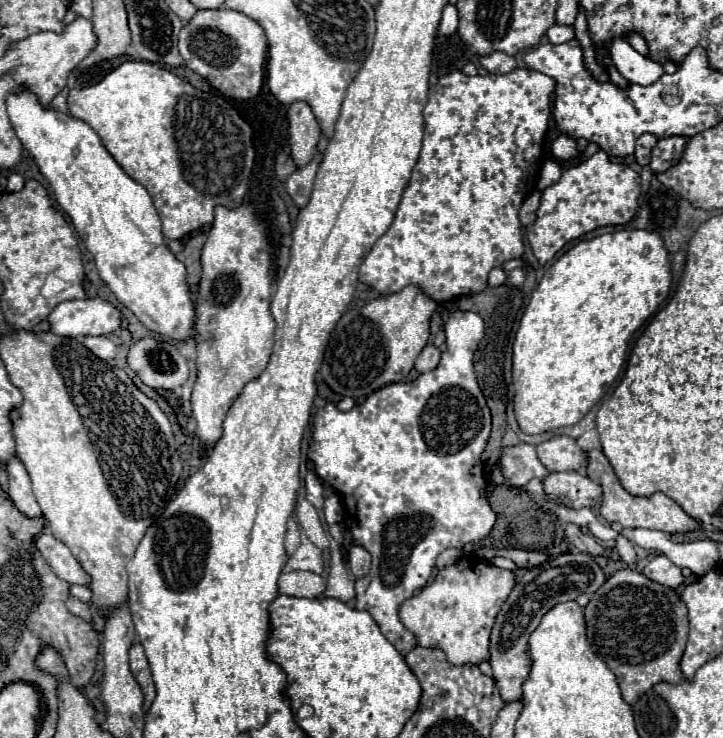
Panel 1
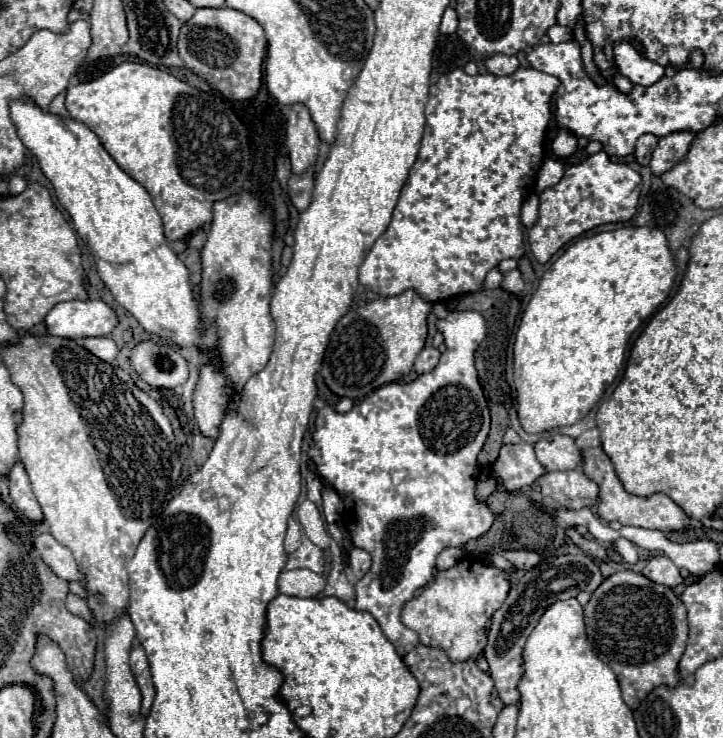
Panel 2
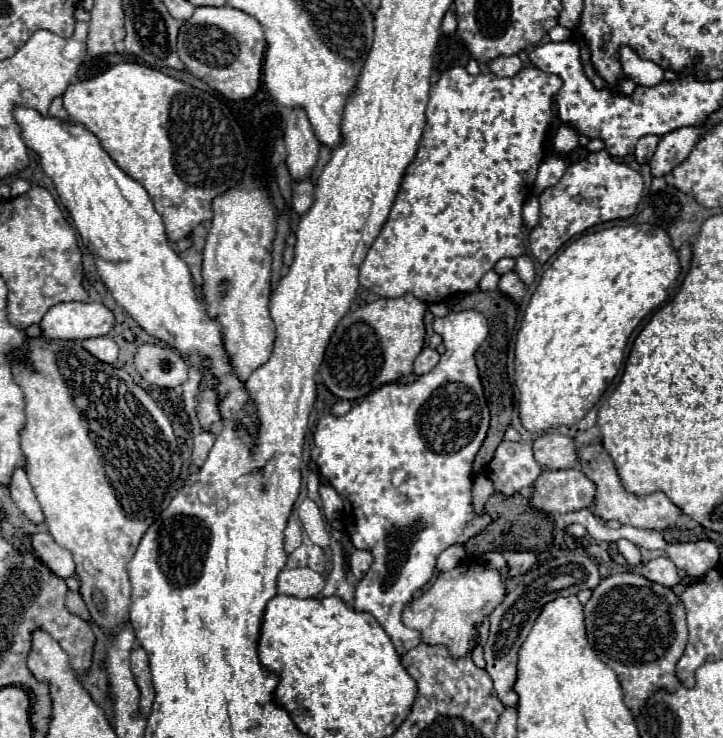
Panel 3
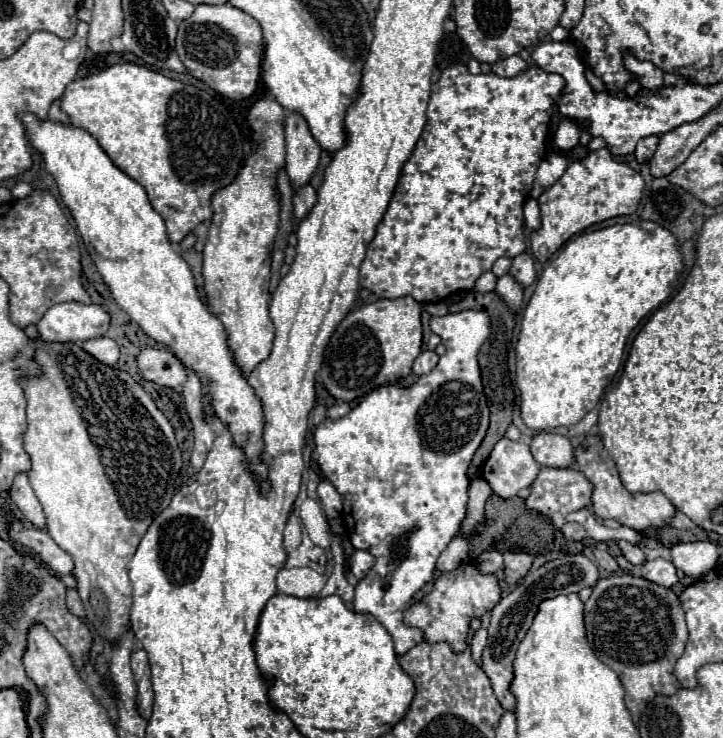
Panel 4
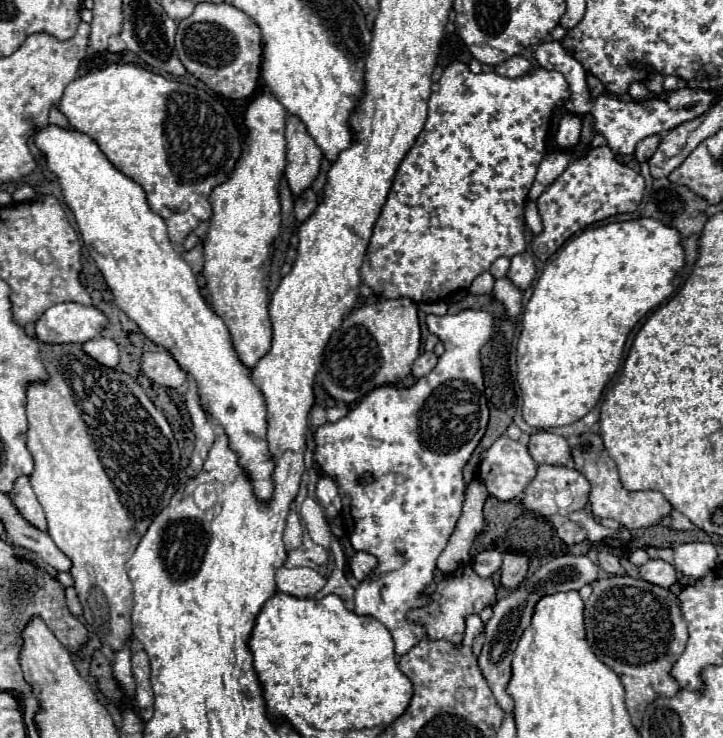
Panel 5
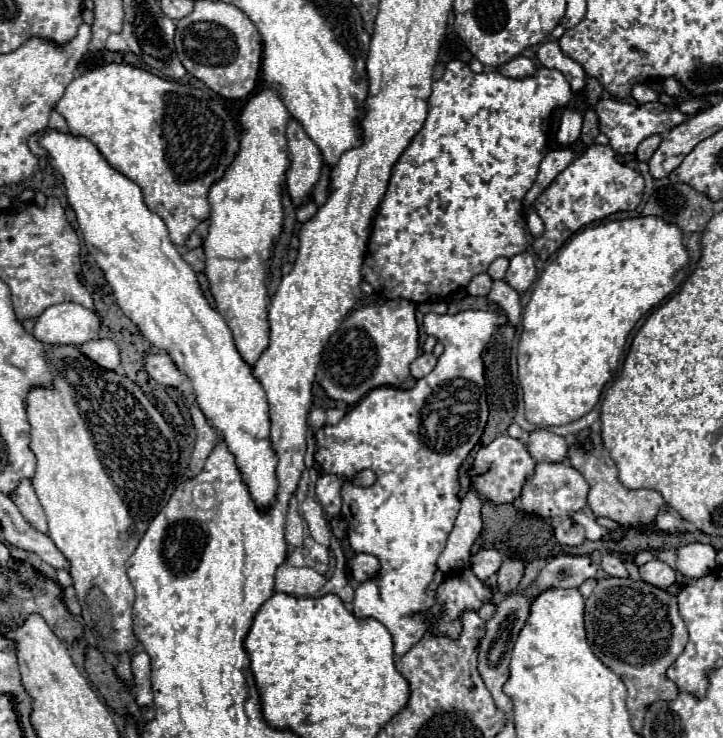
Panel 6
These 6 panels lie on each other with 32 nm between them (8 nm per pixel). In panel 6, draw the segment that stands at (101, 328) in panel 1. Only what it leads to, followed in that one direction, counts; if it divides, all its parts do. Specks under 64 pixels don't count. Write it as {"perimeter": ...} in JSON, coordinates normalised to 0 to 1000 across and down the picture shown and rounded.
{"perimeter":[[[105,409],[69,415],[50,434],[50,458],[61,466],[116,466],[136,458],[141,428]]]}

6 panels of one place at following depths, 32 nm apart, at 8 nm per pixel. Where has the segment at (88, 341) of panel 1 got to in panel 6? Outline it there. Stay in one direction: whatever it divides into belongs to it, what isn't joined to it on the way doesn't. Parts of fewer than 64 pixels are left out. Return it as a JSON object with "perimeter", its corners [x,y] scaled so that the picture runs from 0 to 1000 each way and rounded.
{"perimeter":[[[124,461],[119,466],[111,469],[111,474],[124,482],[124,488],[130,488],[133,493],[138,493],[141,499],[152,499],[152,501],[160,501],[163,493],[166,493],[166,477],[163,477],[163,469],[158,461]]]}

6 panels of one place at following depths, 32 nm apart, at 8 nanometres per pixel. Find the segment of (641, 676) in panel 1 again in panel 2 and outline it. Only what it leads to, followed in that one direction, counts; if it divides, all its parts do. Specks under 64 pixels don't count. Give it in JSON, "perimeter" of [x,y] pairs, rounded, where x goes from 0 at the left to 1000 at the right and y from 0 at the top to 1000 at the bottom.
{"perimeter":[[[858,772],[841,780],[808,821],[813,870],[822,886],[852,913],[863,951],[880,959],[910,927],[941,927],[938,897],[952,867],[949,821],[916,791],[896,786],[877,772]]]}

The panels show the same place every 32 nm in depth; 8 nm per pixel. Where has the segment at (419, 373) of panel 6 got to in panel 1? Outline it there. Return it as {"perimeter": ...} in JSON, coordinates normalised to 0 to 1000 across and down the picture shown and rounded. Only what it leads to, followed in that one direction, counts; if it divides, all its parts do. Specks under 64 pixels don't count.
{"perimeter":[[[592,466],[581,477],[581,482],[575,485],[575,501],[578,504],[595,504],[606,496],[606,491],[609,491],[609,474],[600,466]]]}

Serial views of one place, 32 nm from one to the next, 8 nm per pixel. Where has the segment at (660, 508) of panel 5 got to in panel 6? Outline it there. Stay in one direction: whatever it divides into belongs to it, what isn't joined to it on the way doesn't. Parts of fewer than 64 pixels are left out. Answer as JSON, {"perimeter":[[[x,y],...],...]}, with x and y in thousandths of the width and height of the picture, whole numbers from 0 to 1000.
{"perimeter":[[[811,580],[799,591],[799,599],[788,604],[786,621],[791,631],[813,650],[816,667],[813,667],[813,686],[822,694],[822,699],[835,699],[852,705],[863,715],[888,715],[896,710],[905,710],[907,699],[918,691],[924,691],[921,678],[907,664],[869,664],[858,656],[852,629],[844,621],[841,610],[833,602],[833,593],[827,585]]]}

